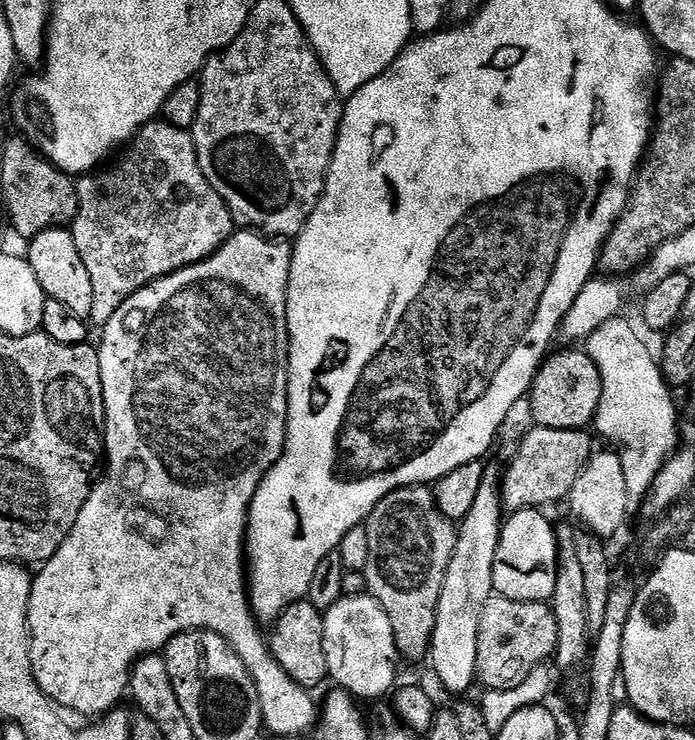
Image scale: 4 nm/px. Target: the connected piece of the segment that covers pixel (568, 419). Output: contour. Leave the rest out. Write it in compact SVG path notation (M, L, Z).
M587 351L555 352L541 364L526 397L536 419L533 421L554 430L587 429L595 421L598 402L602 400L602 374L598 374L598 366L594 366Z

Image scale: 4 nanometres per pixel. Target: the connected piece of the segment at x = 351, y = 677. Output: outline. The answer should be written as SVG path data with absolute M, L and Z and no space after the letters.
M344 595L334 602L334 606L330 606L330 610L324 613L324 645L328 674L337 689L344 689L353 698L363 701L376 700L392 687L391 692L397 687L398 653L394 629L390 626L390 618L386 618L386 610L382 610L372 596Z

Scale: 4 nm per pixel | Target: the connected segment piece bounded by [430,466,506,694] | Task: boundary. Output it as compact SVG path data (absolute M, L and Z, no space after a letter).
M485 467L482 486L470 514L459 521L458 535L450 566L446 570L446 582L442 586L442 598L436 611L436 625L432 635L430 665L436 676L452 692L464 694L468 687L477 683L478 626L486 610L486 602L494 594L494 554L498 554L500 530L506 519L502 503L502 472L498 467Z

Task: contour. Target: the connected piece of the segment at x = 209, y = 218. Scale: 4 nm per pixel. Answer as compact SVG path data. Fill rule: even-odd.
M163 122L150 123L132 137L122 155L113 168L105 167L76 180L78 214L70 231L94 285L91 323L96 326L110 322L122 302L146 285L213 256L234 231L234 221L224 199L206 182L206 174L202 174L202 166L198 166L198 154L189 129Z

